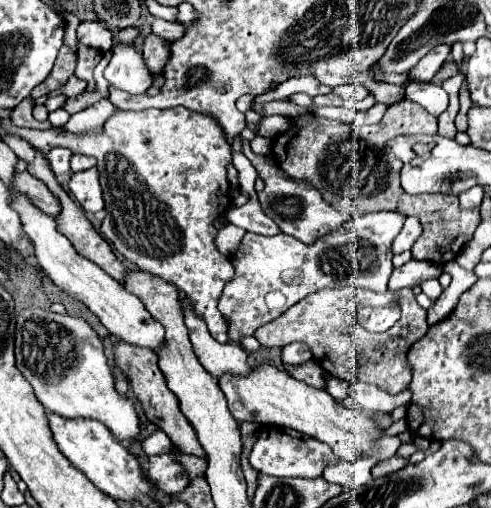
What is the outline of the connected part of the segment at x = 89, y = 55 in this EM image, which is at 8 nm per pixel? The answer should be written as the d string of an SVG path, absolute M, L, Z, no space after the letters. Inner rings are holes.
M78 44L78 66L76 66L76 76L84 78L88 82L88 90L92 90L96 86L94 82L94 68L96 64L102 60L102 52L84 44Z

